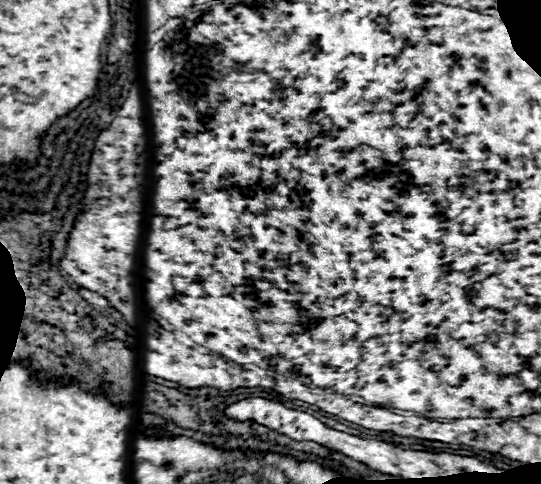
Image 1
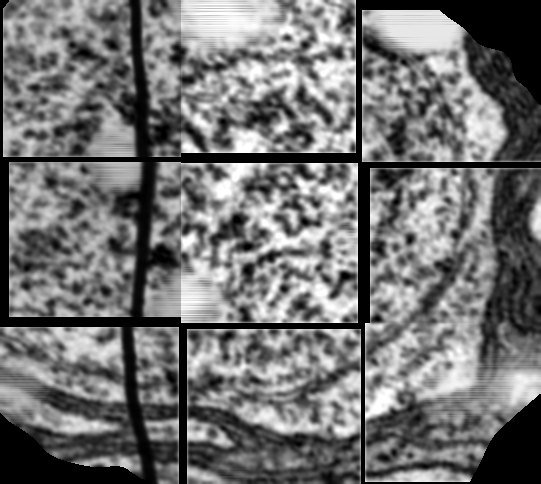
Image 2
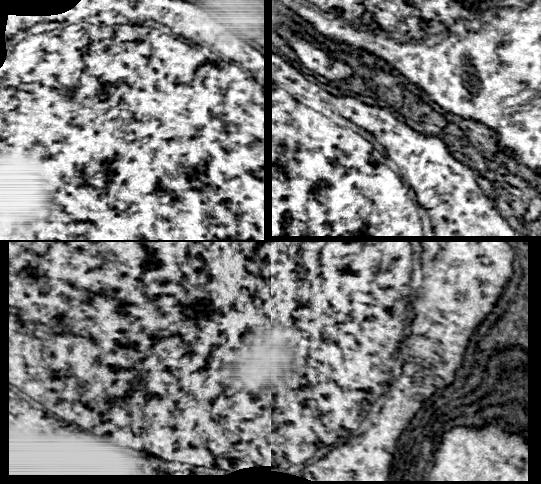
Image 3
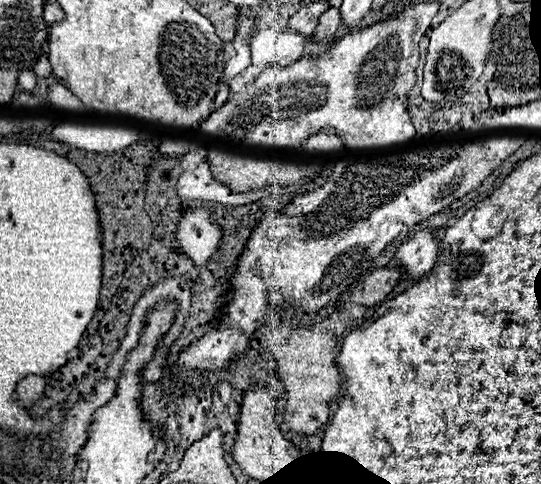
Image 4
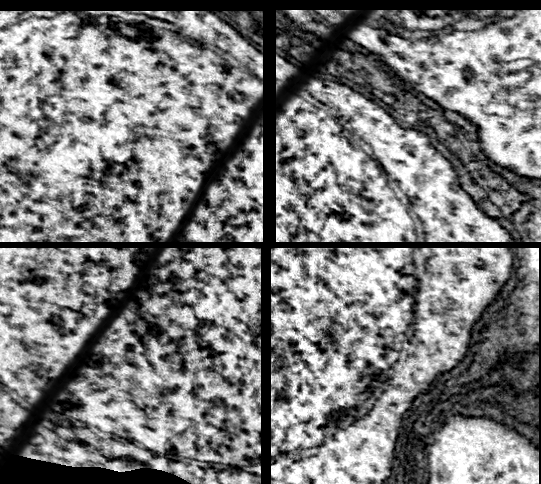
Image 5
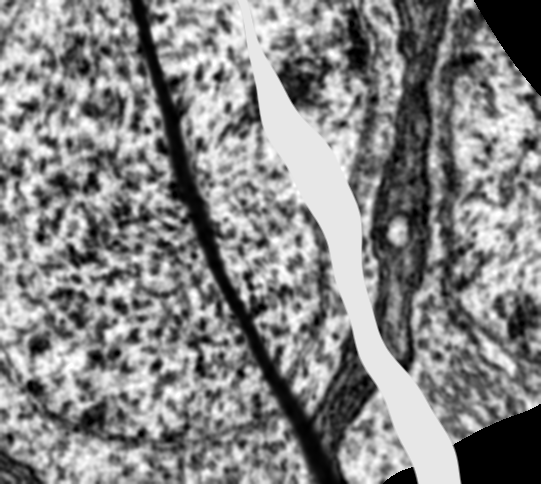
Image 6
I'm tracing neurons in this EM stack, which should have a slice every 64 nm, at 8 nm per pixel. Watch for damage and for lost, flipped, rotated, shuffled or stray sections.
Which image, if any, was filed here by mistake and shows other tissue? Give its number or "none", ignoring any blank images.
4

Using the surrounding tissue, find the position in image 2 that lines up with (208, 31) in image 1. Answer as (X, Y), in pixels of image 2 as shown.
(406, 91)

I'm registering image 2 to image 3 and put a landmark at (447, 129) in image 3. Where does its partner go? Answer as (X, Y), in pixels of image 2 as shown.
(347, 450)

